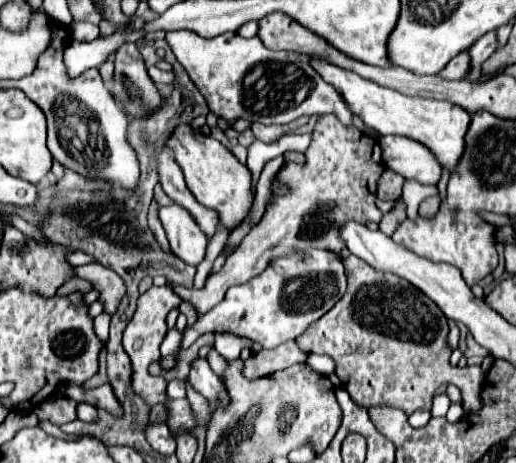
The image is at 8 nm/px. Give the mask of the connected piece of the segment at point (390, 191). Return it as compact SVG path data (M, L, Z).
M384 170L380 182L378 182L378 198L380 200L398 200L402 194L404 178L392 170Z

